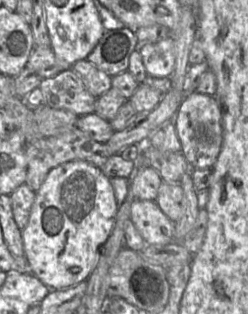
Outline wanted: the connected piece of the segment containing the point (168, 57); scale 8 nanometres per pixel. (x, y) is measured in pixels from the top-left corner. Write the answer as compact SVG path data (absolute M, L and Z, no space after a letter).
M171 37L139 47L138 52L148 76L169 78L175 67L175 43Z

